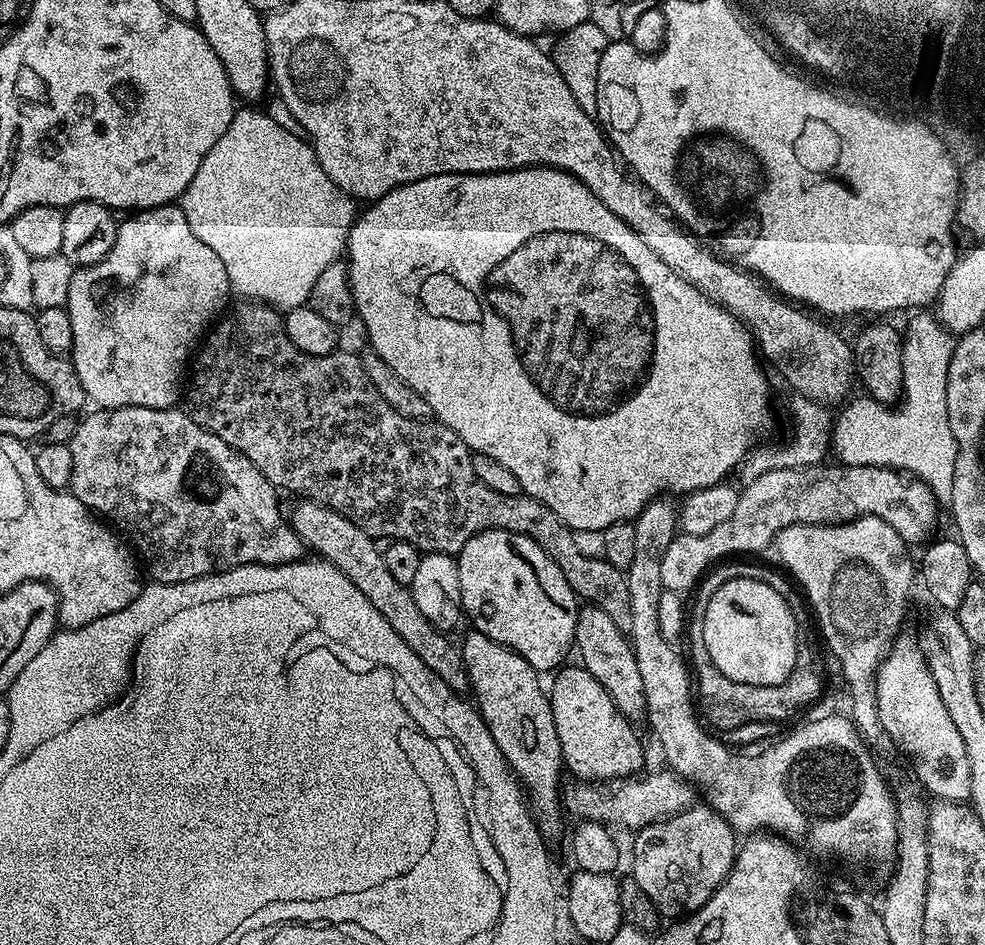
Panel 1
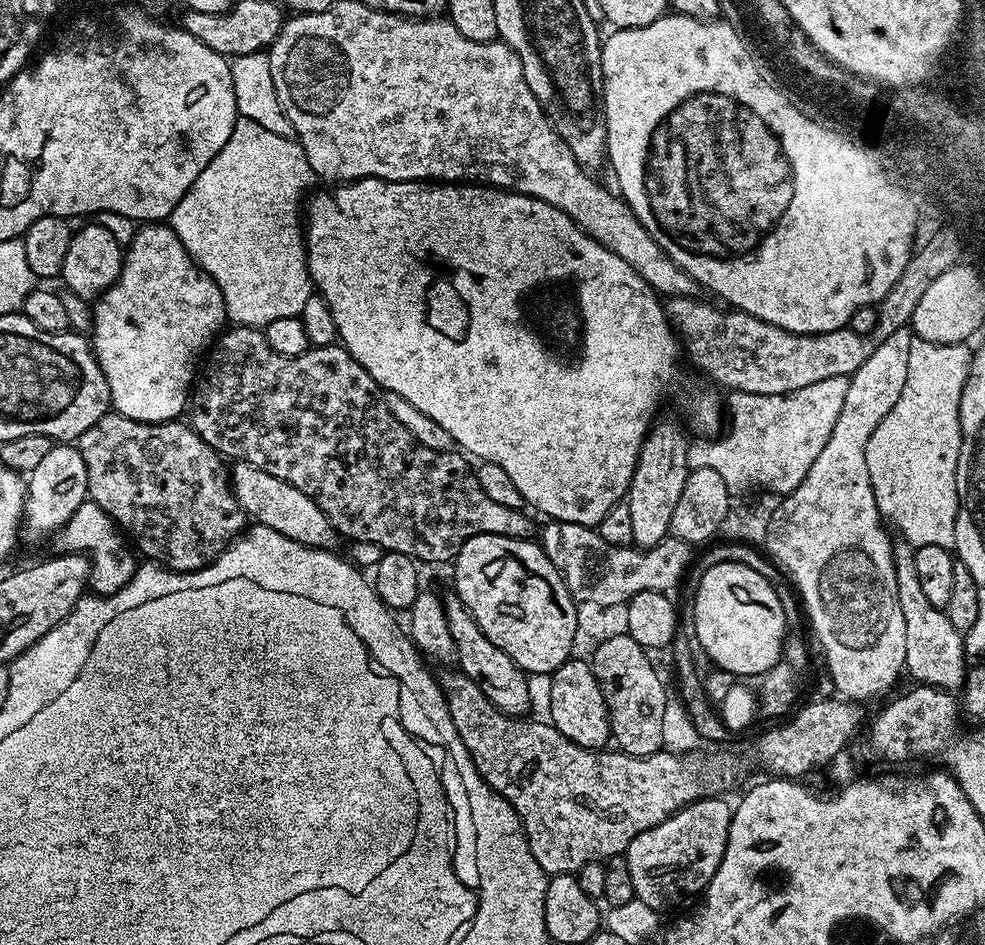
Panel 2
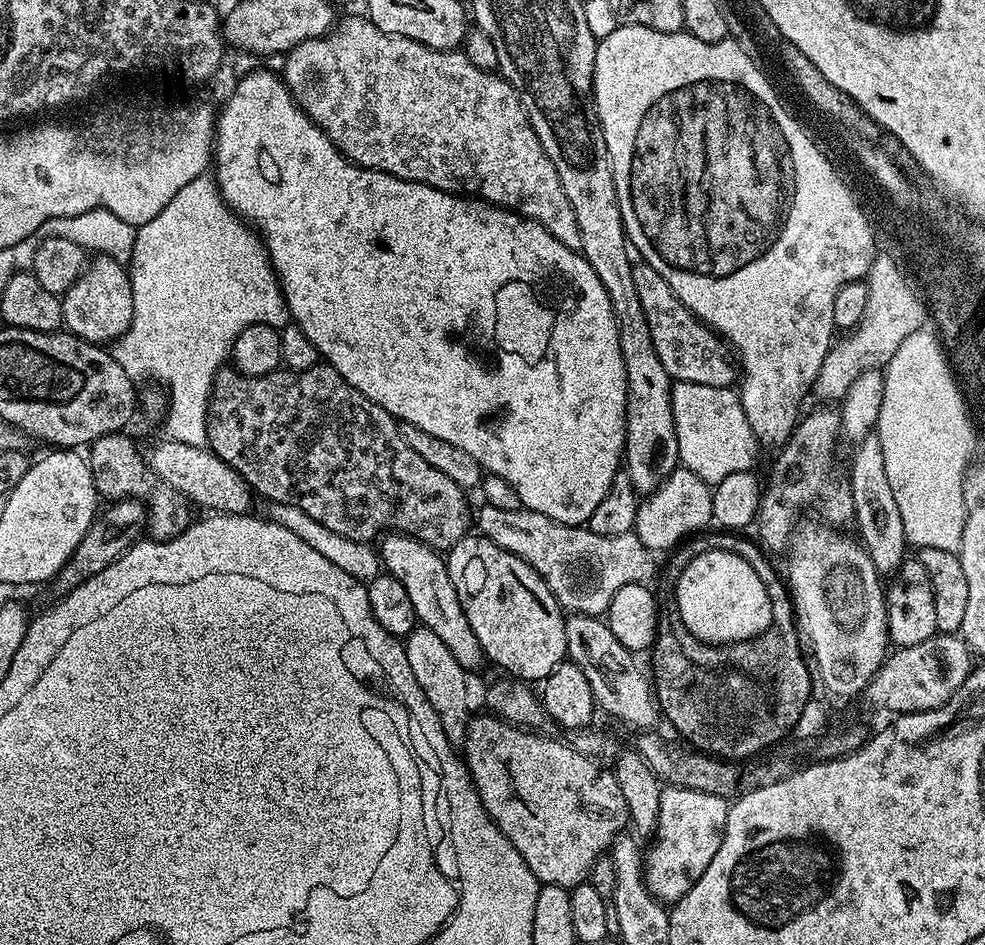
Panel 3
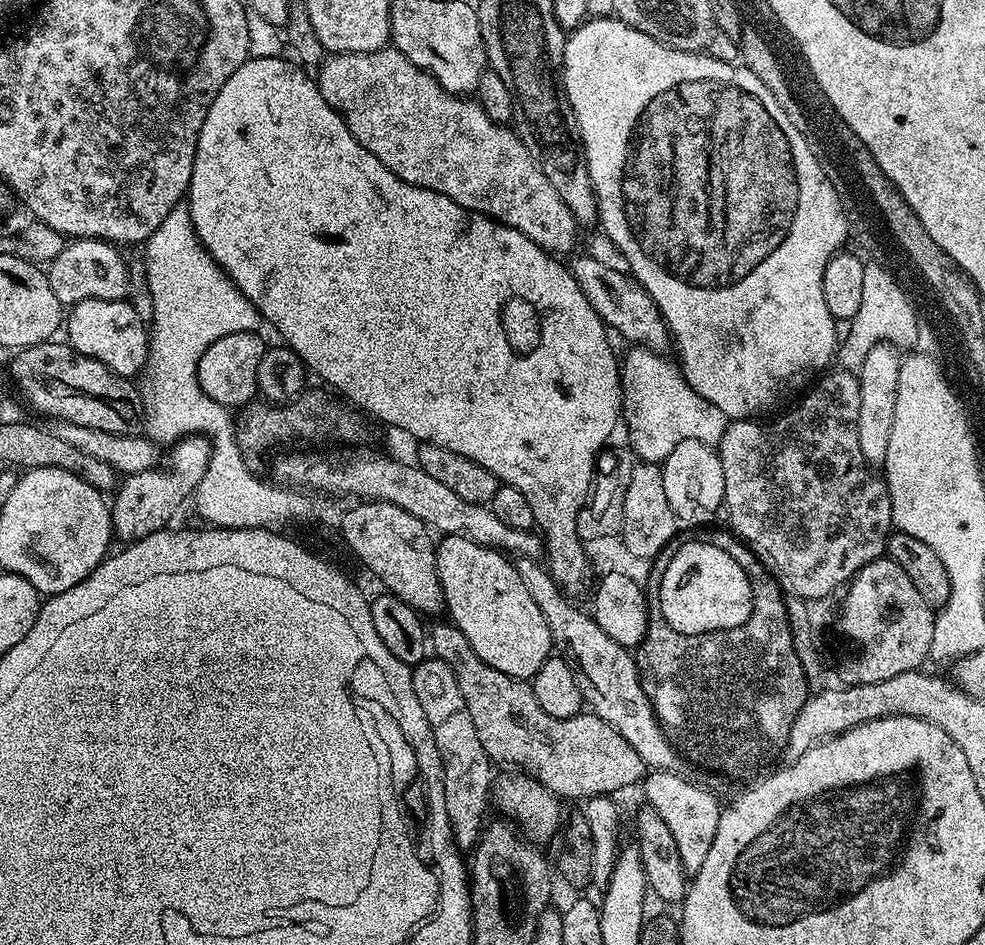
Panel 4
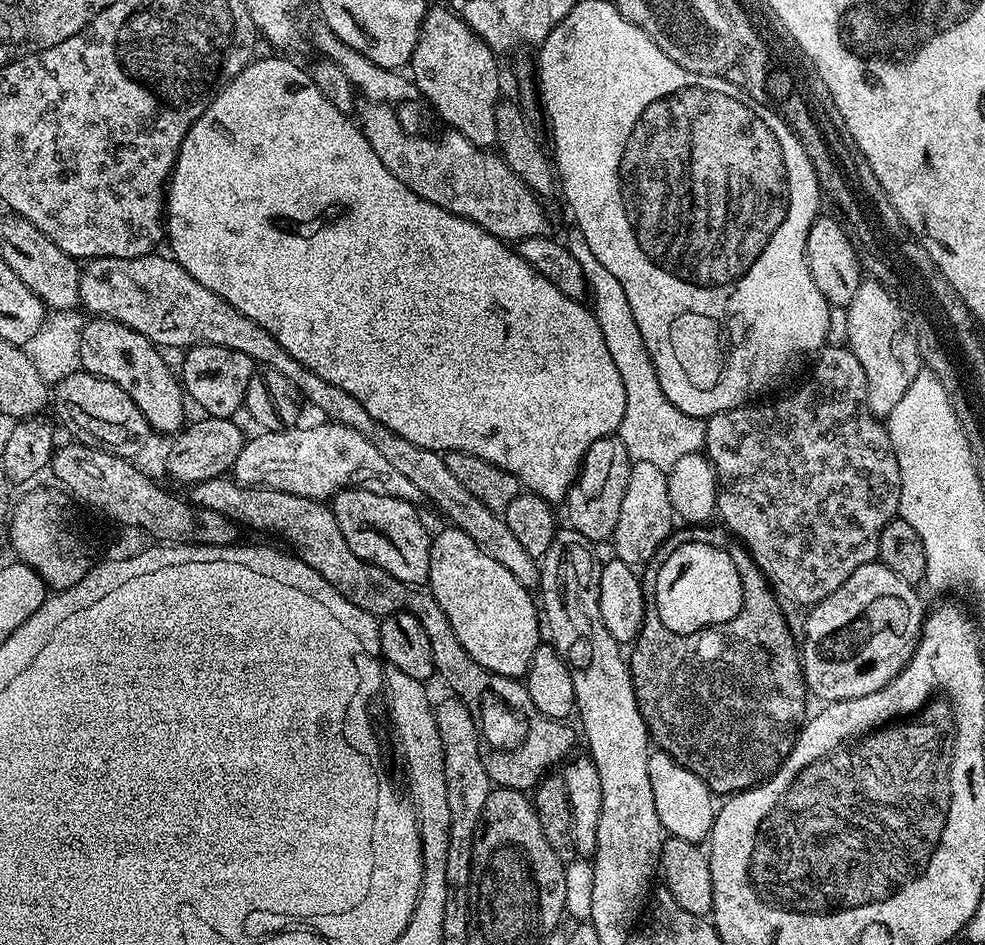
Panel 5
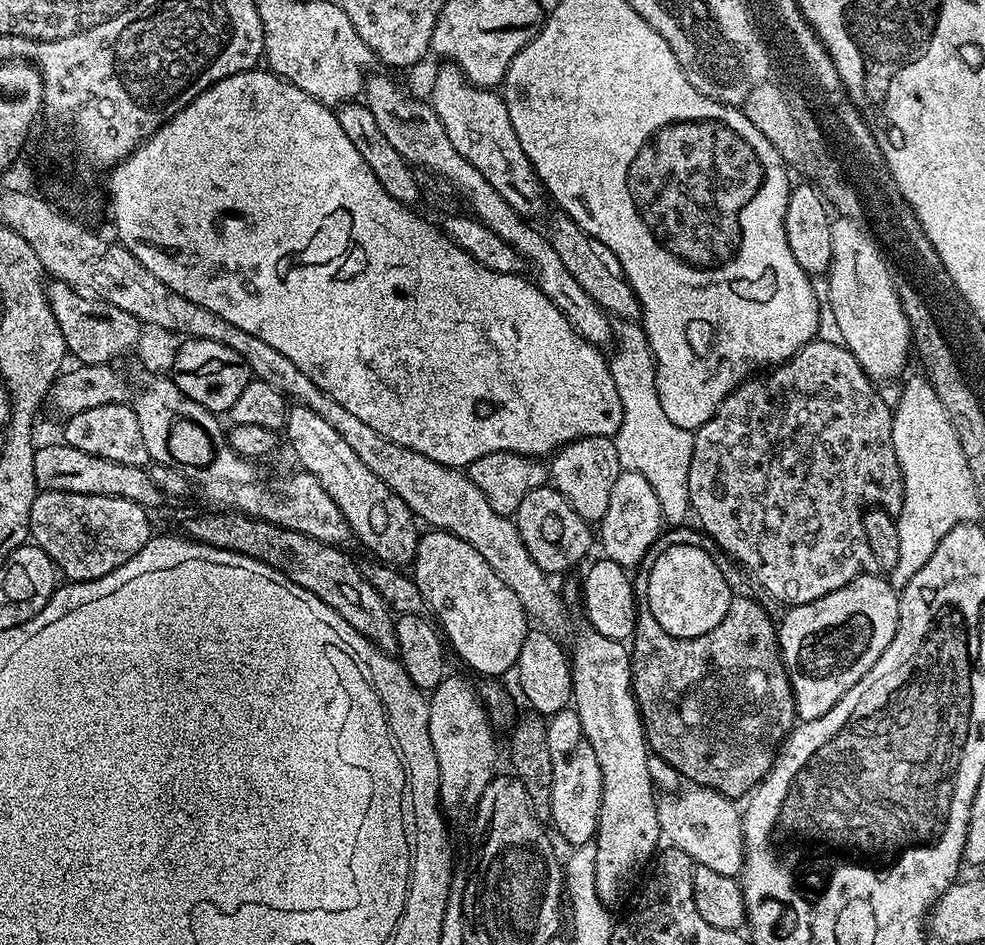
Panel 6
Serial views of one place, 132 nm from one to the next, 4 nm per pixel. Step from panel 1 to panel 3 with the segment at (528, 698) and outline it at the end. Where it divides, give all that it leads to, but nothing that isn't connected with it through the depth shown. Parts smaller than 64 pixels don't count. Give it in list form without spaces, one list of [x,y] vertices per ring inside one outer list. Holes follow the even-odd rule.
[[[388,534],[378,544],[378,555],[383,571],[387,575],[398,578],[414,605],[414,614],[423,627],[434,630],[443,644],[450,649],[450,654],[458,658],[465,670],[480,668],[486,664],[486,657],[478,638],[474,638],[474,630],[470,630],[470,622],[462,610],[462,602],[458,602],[458,590],[454,590],[454,582],[450,582],[448,561],[437,549],[418,542],[412,536]]]

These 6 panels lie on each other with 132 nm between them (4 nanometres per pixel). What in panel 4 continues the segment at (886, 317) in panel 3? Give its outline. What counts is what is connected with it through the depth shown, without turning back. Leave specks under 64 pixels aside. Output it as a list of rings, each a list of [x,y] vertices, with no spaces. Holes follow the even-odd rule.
[[[868,268],[868,272],[862,270],[862,302],[859,303],[858,312],[851,318],[847,325],[848,333],[843,333],[838,344],[838,364],[844,370],[859,370],[862,362],[866,362],[866,354],[874,350],[874,346],[885,343],[895,346],[900,350],[911,349],[916,340],[922,334],[921,321],[917,314],[909,311],[908,304],[900,295],[899,289],[880,268]]]

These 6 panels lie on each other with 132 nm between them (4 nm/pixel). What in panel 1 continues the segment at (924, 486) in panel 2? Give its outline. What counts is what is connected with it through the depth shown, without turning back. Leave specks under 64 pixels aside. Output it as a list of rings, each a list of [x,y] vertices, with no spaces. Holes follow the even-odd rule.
[[[920,310],[908,320],[908,329],[904,328],[902,370],[904,371],[903,395],[898,406],[880,404],[871,398],[864,400],[849,399],[839,409],[832,422],[831,455],[841,465],[878,466],[894,468],[909,476],[914,476],[927,484],[937,497],[951,497],[954,486],[954,462],[956,461],[956,439],[950,430],[950,418],[946,414],[946,382],[950,370],[950,358],[956,349],[956,340],[935,315],[928,310]]]

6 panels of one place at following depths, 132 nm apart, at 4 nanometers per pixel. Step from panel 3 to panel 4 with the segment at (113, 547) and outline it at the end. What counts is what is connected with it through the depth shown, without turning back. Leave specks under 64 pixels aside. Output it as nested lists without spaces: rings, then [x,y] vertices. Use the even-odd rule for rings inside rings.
[[[186,436],[183,440],[177,440],[171,445],[169,452],[172,453],[169,456],[167,453],[166,464],[168,460],[170,470],[161,471],[162,468],[157,466],[147,472],[123,477],[116,501],[113,499],[110,507],[113,533],[119,539],[121,536],[124,542],[141,540],[143,536],[167,529],[173,523],[172,515],[187,500],[189,503],[190,497],[206,474],[212,457],[212,442],[207,436]]]

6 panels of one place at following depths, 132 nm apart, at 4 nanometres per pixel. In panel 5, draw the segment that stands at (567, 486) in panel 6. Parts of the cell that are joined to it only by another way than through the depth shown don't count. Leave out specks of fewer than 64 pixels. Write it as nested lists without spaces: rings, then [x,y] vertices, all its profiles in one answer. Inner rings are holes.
[[[619,435],[598,438],[598,442],[594,442],[590,450],[586,450],[584,460],[580,463],[580,473],[576,475],[576,481],[568,491],[567,527],[573,528],[590,542],[611,541],[614,526],[618,526],[618,514],[622,511],[622,497],[626,495],[626,482],[630,482],[633,463]]]

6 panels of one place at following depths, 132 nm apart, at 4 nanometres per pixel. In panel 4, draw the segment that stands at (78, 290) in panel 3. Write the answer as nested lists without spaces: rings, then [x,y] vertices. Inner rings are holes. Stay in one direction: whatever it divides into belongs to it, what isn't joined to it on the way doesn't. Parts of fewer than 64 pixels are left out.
[[[90,298],[73,304],[66,312],[66,332],[67,328],[68,336],[66,336],[66,340],[67,343],[72,345],[75,352],[81,352],[83,356],[89,356],[98,362],[102,362],[111,372],[119,376],[132,378],[143,373],[144,364],[148,361],[148,337],[150,332],[146,327],[146,320],[137,314],[134,306],[127,299],[99,300],[98,298]]]

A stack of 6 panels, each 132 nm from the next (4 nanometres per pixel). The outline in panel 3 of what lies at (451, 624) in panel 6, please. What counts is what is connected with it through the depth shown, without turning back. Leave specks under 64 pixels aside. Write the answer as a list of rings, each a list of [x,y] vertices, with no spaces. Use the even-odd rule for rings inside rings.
[[[469,534],[463,536],[453,548],[447,549],[446,559],[448,561],[448,573],[450,574],[450,582],[454,582],[454,590],[458,590],[458,602],[462,602],[462,610],[466,614],[466,618],[470,622],[470,630],[474,630],[474,638],[478,638],[478,642],[482,646],[485,657],[489,661],[492,660],[500,668],[505,668],[509,677],[515,678],[521,682],[543,682],[548,675],[552,673],[557,666],[565,663],[568,655],[568,643],[566,642],[566,626],[564,625],[566,613],[561,608],[560,603],[554,598],[554,594],[550,590],[550,586],[546,586],[546,582],[542,582],[542,578],[534,571],[526,562],[522,562],[522,558],[518,558],[514,554],[510,554],[506,550],[502,550],[502,546],[494,546],[494,542],[485,540],[479,534]]]

